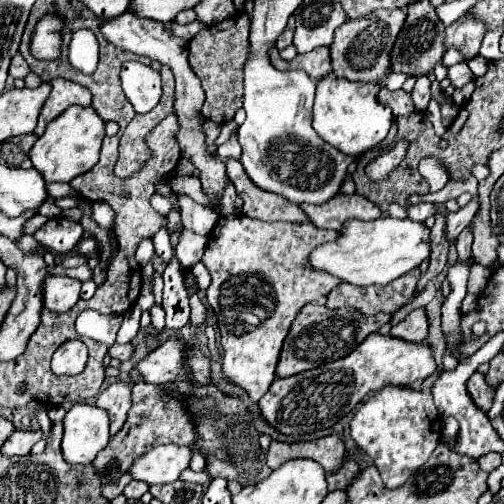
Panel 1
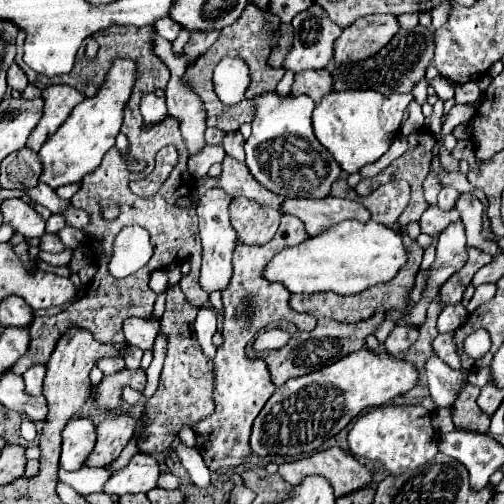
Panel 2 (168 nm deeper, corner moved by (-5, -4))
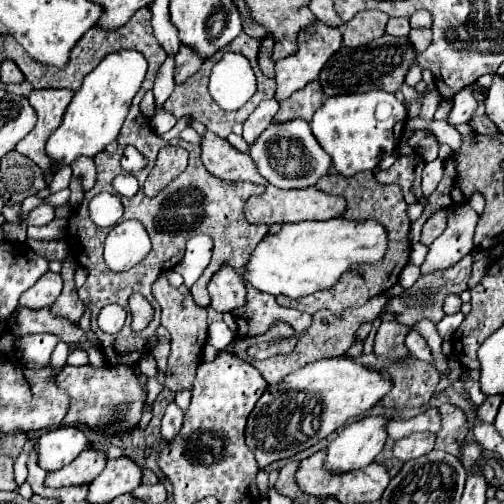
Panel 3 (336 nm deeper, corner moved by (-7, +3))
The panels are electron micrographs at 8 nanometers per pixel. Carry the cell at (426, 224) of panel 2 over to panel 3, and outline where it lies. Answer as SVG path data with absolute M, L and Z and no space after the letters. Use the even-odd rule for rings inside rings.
M440 209L438 213L434 213L422 227L422 235L420 235L420 243L422 245L430 245L442 231L446 229L446 211Z

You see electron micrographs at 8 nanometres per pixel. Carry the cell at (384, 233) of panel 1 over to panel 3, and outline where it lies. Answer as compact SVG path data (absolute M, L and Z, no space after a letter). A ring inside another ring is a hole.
M300 221L282 225L274 235L266 235L250 253L242 271L244 285L252 285L274 297L304 297L332 287L344 271L356 263L378 263L386 253L386 229L378 221Z

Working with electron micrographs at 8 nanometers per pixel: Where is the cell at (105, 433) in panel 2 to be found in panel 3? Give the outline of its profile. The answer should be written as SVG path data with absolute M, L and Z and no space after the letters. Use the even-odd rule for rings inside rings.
M86 449L80 457L76 457L70 465L56 473L48 473L44 485L48 487L74 487L74 485L90 485L98 473L104 469L106 459L96 449Z

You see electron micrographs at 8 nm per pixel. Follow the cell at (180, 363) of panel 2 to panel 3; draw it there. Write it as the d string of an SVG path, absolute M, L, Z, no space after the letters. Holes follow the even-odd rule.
M160 273L158 281L154 281L152 295L162 307L162 325L172 335L172 341L170 341L172 351L170 351L170 357L168 357L168 371L166 371L166 383L164 385L172 391L192 389L196 367L198 367L200 357L202 357L202 347L206 343L206 333L208 333L206 317L208 317L208 313L206 313L206 309L202 309L194 303L190 291L184 285L180 289L170 287L166 273Z

